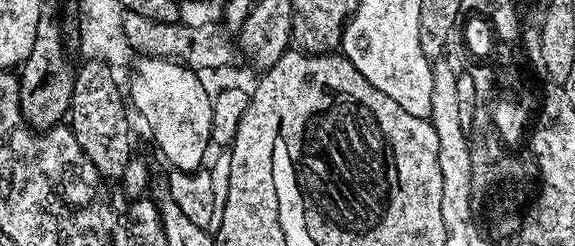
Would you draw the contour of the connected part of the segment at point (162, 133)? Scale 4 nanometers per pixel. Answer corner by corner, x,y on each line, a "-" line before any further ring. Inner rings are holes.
161,57
136,58
133,74
129,77
127,97
141,112
143,120
149,124
161,153
170,161
173,169
196,173
205,161
205,152
211,149
211,111
213,97
205,90
198,74
188,66

